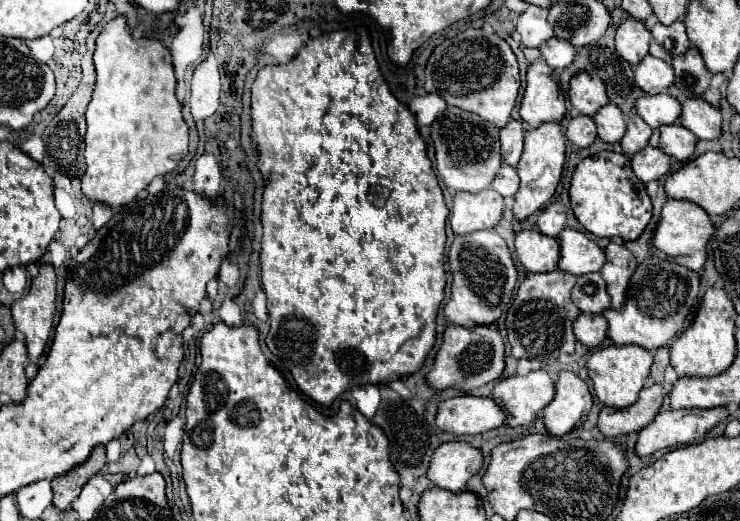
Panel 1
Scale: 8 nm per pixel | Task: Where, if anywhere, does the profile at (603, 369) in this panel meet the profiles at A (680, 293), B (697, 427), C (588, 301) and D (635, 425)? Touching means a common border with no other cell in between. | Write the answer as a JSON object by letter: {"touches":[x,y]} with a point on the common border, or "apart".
{"A":{"touches":[634,345]},"B":"apart","C":"apart","D":{"touches":[631,403]}}

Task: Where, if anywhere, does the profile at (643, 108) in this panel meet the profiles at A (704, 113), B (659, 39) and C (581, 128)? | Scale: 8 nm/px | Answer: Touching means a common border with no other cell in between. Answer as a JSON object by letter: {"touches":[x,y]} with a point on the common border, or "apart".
{"A":{"touches":[680,110]},"B":"apart","C":"apart"}

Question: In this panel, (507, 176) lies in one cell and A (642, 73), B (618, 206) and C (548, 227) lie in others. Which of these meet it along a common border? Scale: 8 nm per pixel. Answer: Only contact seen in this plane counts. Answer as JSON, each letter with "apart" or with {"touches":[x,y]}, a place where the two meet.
{"A":"apart","B":"apart","C":"apart"}

